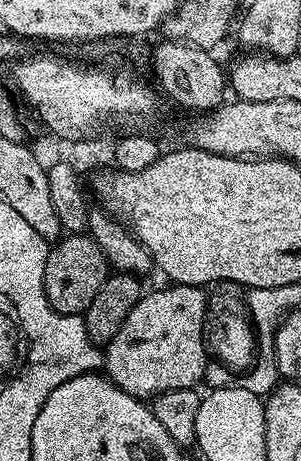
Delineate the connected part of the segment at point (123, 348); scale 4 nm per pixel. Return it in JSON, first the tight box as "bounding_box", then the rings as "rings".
{"bounding_box":[104,284,208,399],"rings":[[[167,284],[167,289],[154,289],[143,295],[128,311],[128,319],[116,331],[109,345],[104,349],[104,373],[112,383],[128,395],[139,399],[153,399],[157,393],[166,389],[192,389],[205,378],[208,364],[206,344],[206,303],[208,293],[197,285]]]}

